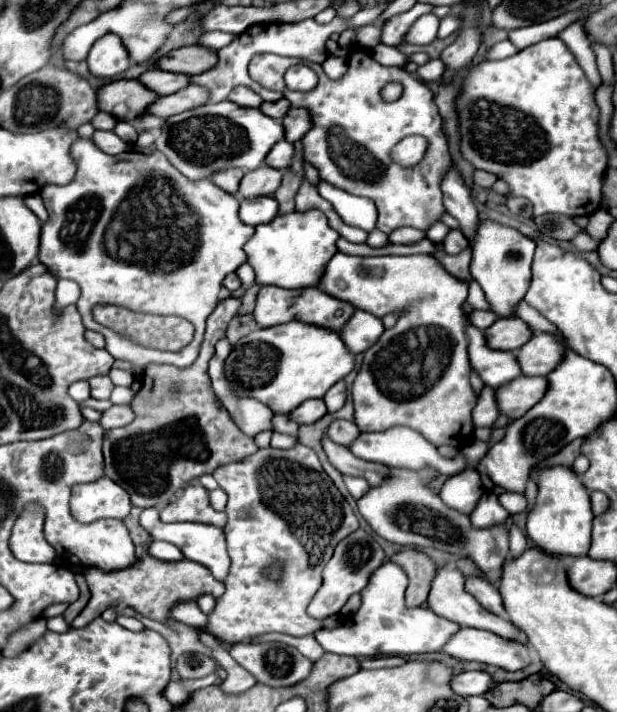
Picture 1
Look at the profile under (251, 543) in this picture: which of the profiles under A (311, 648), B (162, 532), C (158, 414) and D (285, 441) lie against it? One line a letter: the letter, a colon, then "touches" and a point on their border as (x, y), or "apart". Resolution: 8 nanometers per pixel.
A: touches (281, 632)
B: touches (227, 553)
C: touches (235, 460)
D: touches (283, 448)

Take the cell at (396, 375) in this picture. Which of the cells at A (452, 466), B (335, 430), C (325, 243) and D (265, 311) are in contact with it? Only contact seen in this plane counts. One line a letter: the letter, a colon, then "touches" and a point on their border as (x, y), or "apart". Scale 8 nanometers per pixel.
A: touches (404, 426)
B: touches (356, 426)
C: touches (324, 267)
D: touches (336, 297)

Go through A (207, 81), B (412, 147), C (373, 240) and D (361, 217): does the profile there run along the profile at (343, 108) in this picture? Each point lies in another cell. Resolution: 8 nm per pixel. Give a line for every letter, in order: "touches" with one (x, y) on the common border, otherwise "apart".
A: touches (279, 56)
B: touches (401, 140)
C: touches (382, 231)
D: touches (355, 195)

